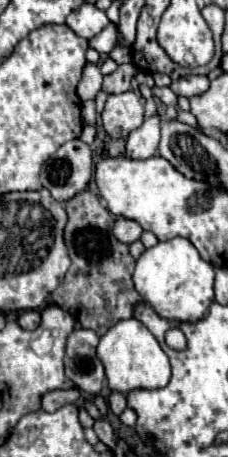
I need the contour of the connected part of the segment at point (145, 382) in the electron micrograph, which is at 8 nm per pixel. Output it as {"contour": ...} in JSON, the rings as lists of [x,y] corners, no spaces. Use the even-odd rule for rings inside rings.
{"contour":[[[137,319],[115,323],[101,337],[97,347],[97,357],[105,367],[105,375],[111,391],[129,393],[133,389],[159,389],[159,387],[165,387],[171,377],[167,355],[159,347],[157,339],[151,335],[151,331]]]}

